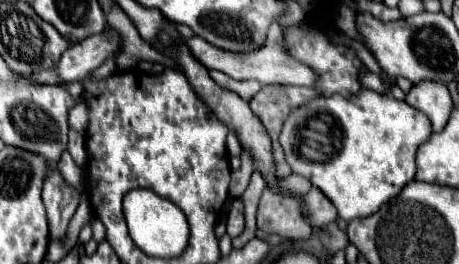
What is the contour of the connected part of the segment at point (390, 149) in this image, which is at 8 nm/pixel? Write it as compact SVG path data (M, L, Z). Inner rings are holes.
M361 89L351 97L321 97L293 111L281 131L281 145L291 169L309 177L311 183L333 201L339 217L351 221L379 211L381 205L397 197L401 189L413 181L415 151L431 133L431 121L423 111L413 109L405 101L397 101L391 95ZM299 127L317 133L319 147L325 147L325 161L315 163L299 155Z

